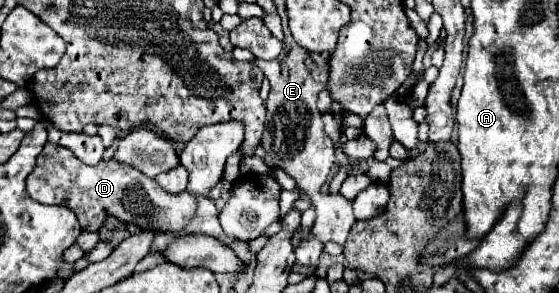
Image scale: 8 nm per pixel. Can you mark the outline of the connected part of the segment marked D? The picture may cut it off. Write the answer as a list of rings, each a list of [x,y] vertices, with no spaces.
[[[47,142],[36,161],[34,171],[26,181],[28,195],[40,203],[64,205],[72,209],[84,231],[98,231],[108,215],[120,221],[134,223],[138,227],[154,223],[158,231],[178,231],[182,229],[196,211],[196,197],[190,193],[180,193],[180,197],[170,197],[164,189],[154,185],[154,179],[130,169],[128,165],[118,165],[112,161],[100,161],[96,167],[84,165],[72,151],[58,144]]]

